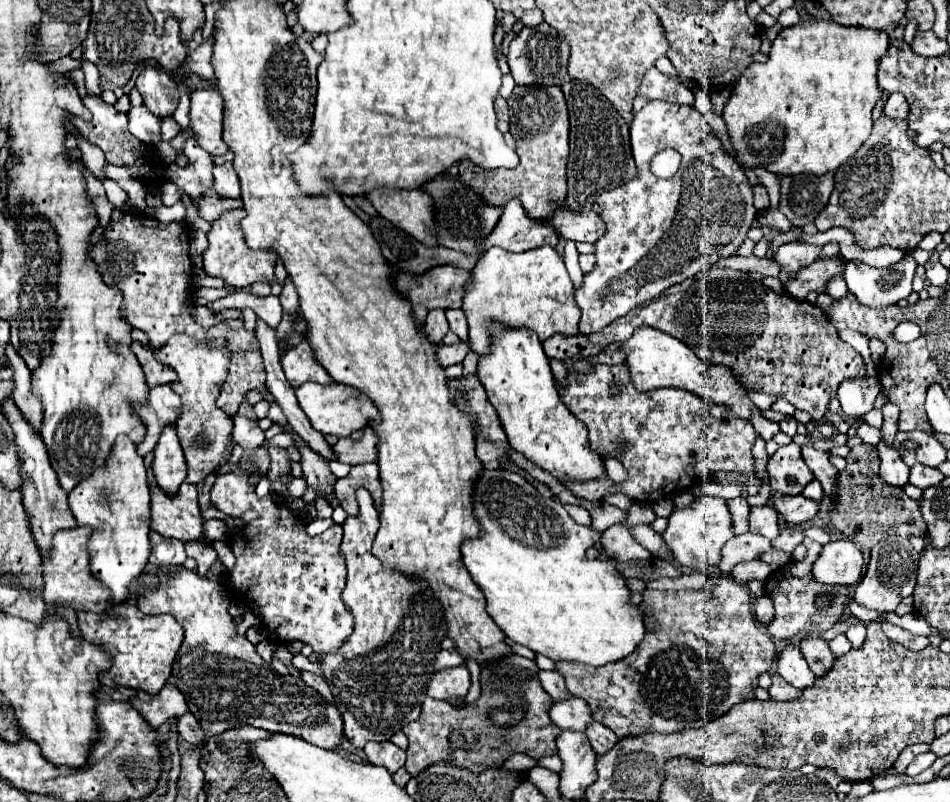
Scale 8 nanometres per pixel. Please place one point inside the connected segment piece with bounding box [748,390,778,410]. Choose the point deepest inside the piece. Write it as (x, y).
(764, 401)

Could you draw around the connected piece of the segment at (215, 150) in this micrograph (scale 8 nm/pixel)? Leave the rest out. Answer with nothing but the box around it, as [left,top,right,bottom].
[190,90,228,154]

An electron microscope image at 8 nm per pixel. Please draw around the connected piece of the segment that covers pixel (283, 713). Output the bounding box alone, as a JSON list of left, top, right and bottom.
[138,568,342,750]

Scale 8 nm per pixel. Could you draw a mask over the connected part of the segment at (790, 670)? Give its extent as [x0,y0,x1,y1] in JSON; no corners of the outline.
[778,644,816,690]

